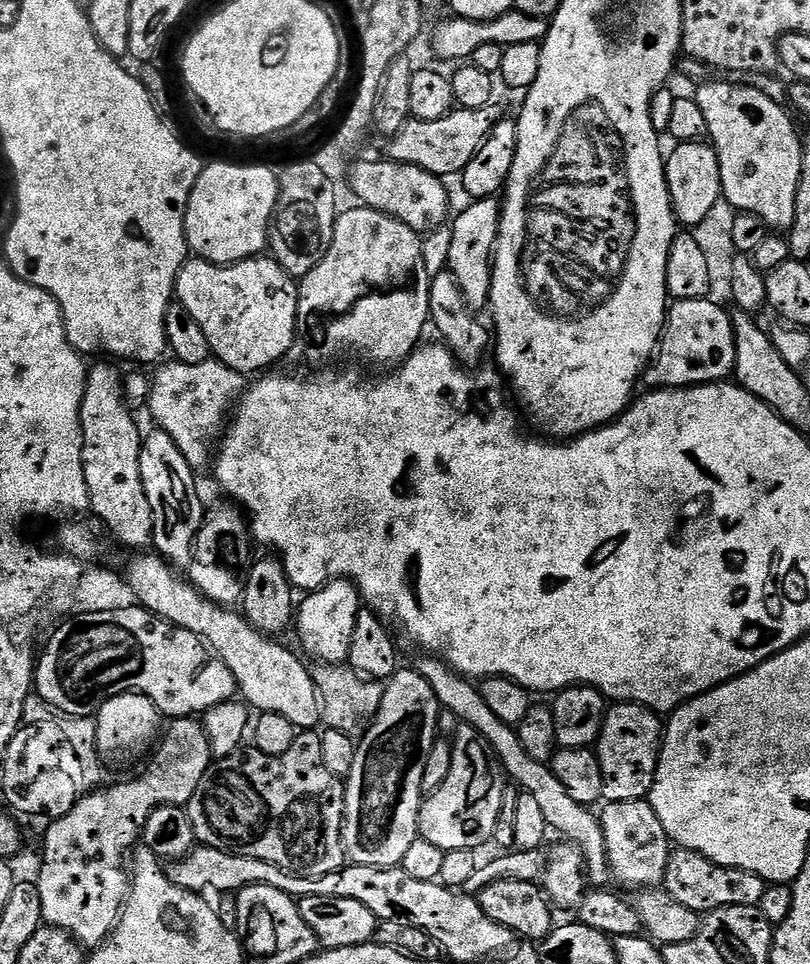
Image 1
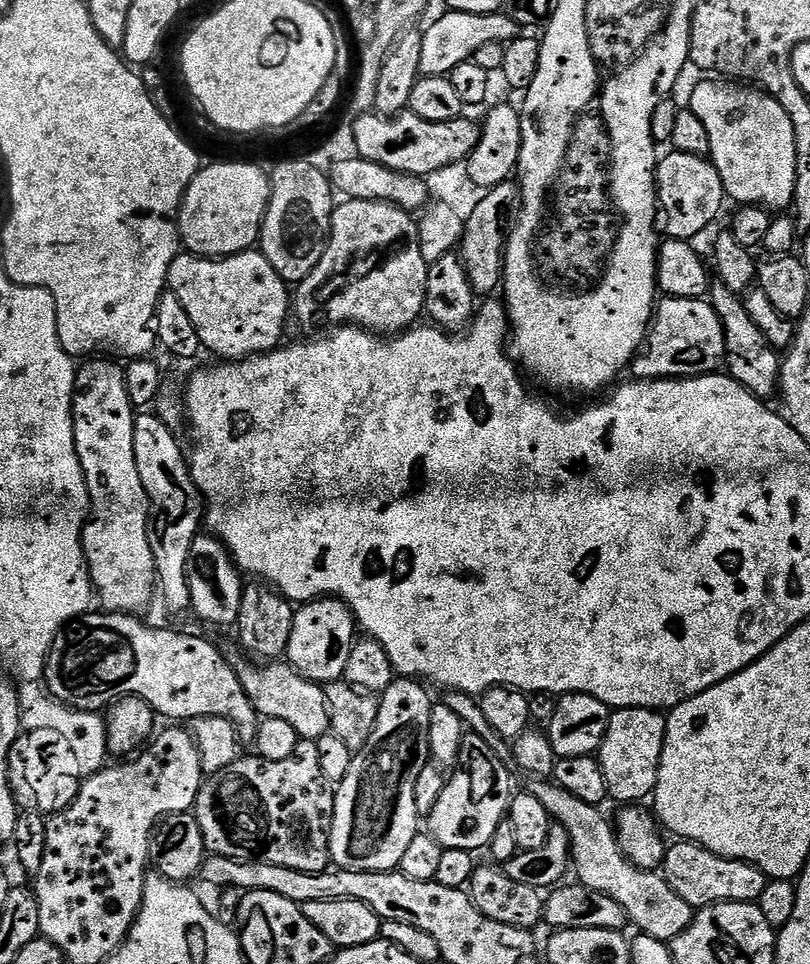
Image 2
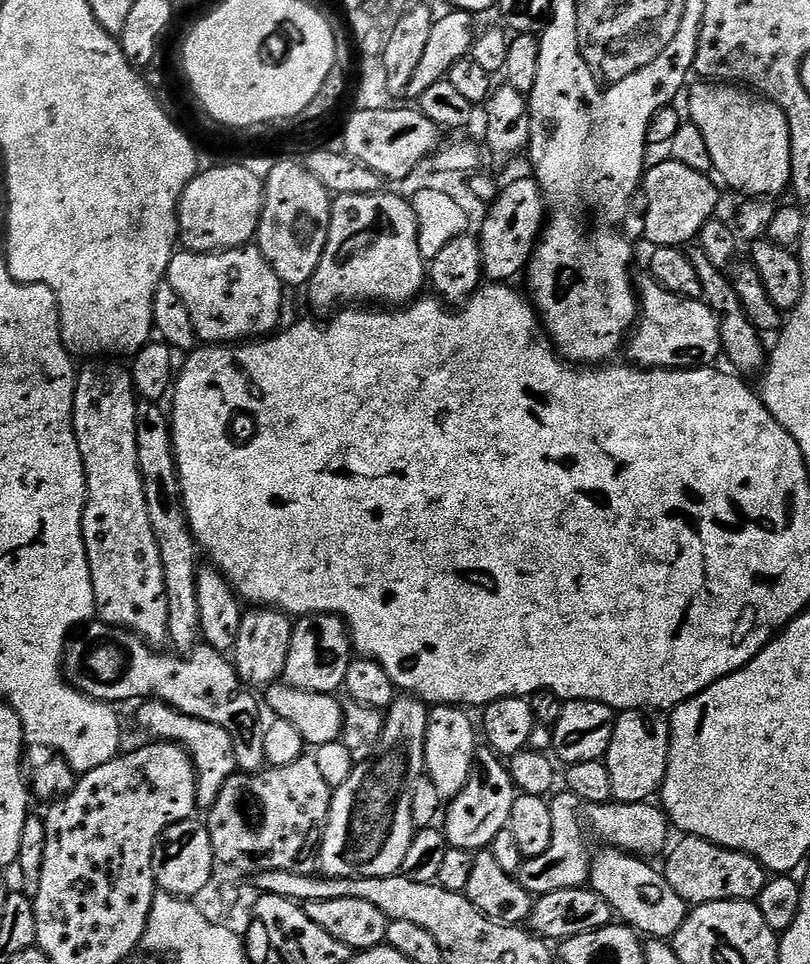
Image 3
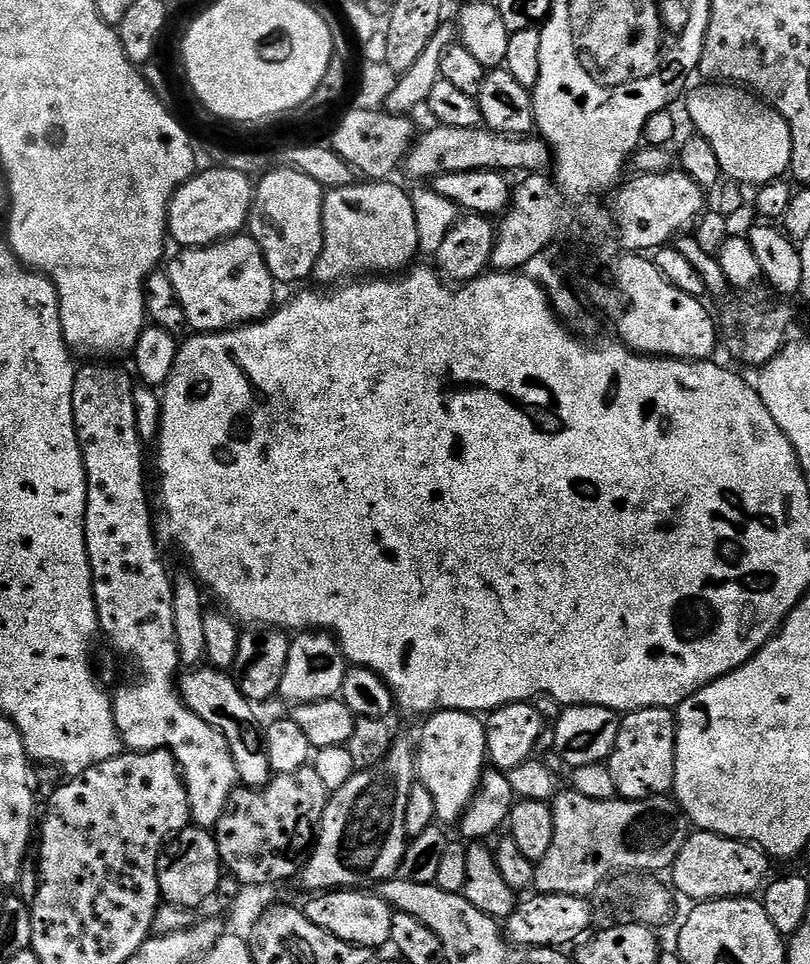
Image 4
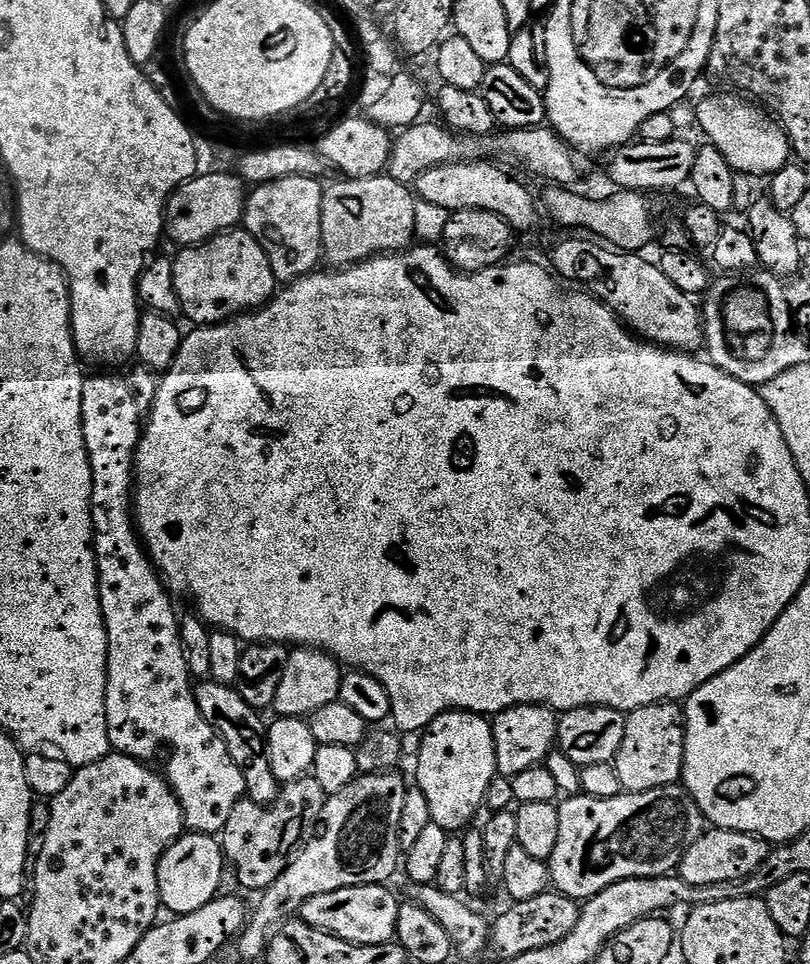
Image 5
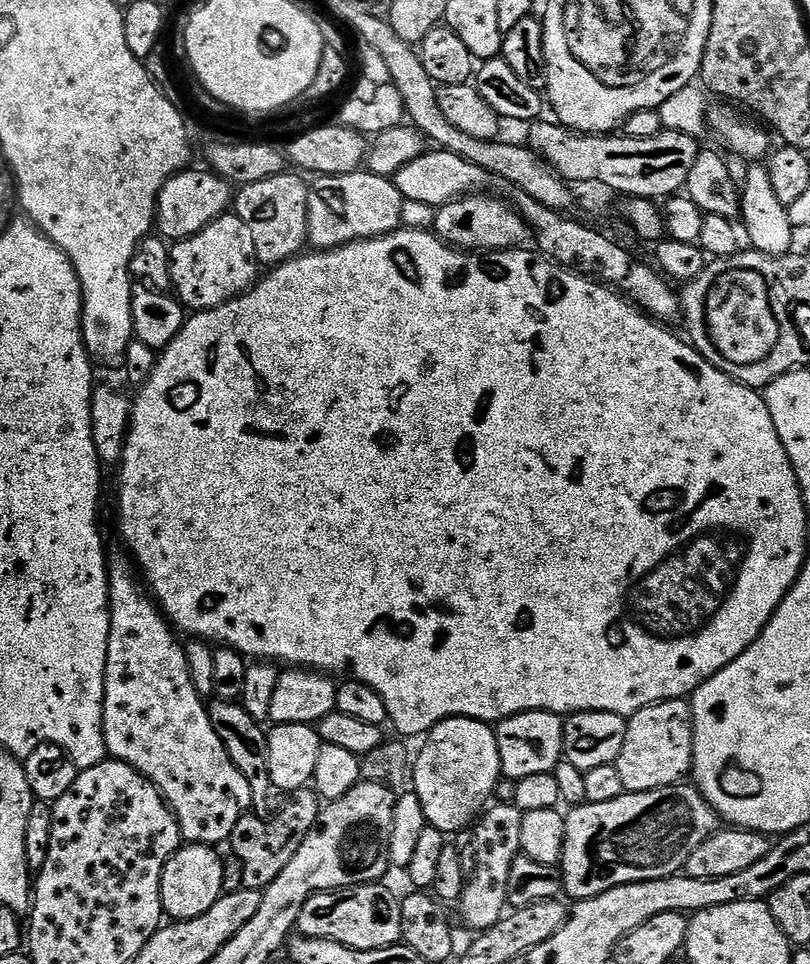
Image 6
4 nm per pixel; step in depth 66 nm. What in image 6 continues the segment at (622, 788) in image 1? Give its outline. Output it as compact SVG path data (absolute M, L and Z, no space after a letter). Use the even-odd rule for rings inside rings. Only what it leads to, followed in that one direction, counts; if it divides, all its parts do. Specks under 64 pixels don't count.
M687 699L646 704L642 710L631 713L627 721L626 742L622 742L622 754L615 762L625 792L649 792L679 784L691 773L694 730L692 705Z

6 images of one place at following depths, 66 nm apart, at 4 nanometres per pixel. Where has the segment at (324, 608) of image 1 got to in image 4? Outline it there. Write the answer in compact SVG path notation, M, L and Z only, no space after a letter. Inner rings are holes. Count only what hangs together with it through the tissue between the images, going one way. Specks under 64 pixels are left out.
M304 630L293 635L290 640L290 658L286 658L286 674L282 674L282 686L278 693L279 699L289 700L292 706L317 704L323 700L335 700L342 690L342 682L350 667L349 660L340 649L340 642L333 633L327 630Z

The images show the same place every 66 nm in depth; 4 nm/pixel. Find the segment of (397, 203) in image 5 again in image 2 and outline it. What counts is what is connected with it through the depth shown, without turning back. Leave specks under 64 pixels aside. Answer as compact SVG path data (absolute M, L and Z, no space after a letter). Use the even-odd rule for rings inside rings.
M349 200L337 203L332 210L332 233L326 246L326 254L322 254L322 262L310 270L310 274L301 284L294 288L294 312L300 315L304 324L316 324L320 316L331 326L355 326L365 330L371 330L377 334L399 334L415 325L419 316L425 315L424 299L426 298L426 278L428 277L428 266L426 259L422 258L422 251L419 245L419 223L414 219L413 213L404 212L395 208L393 204L386 202L366 202L365 200Z

